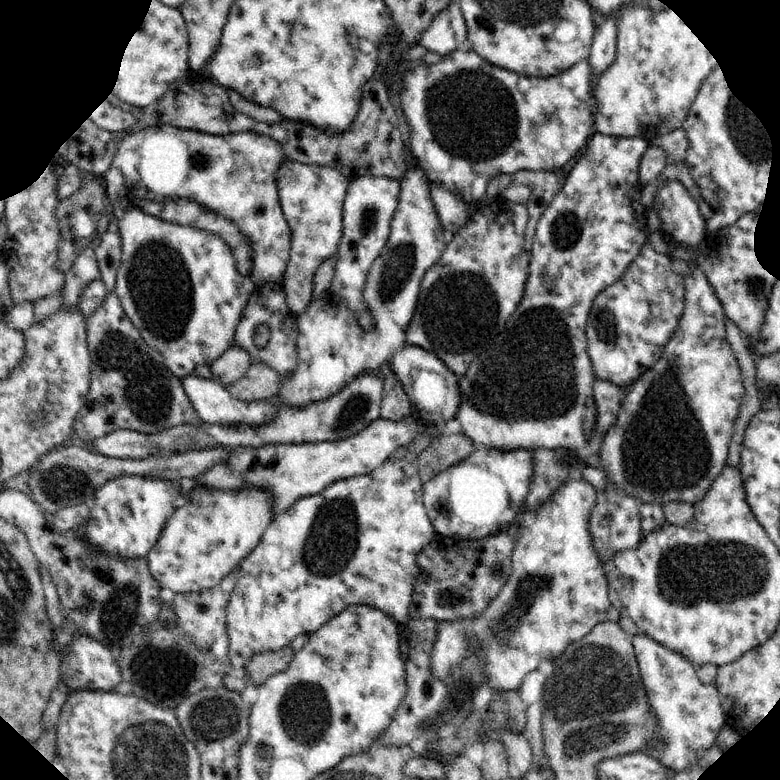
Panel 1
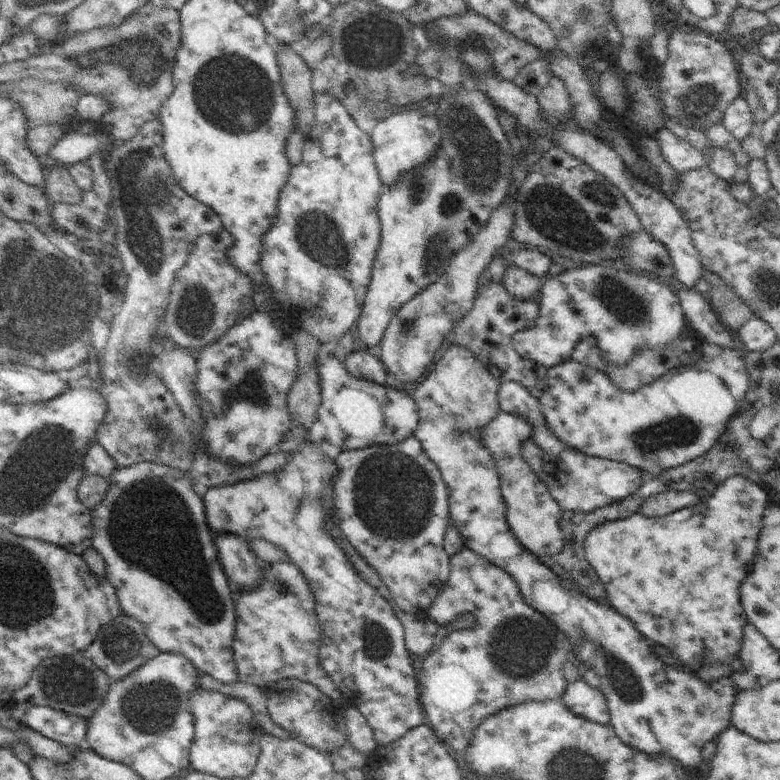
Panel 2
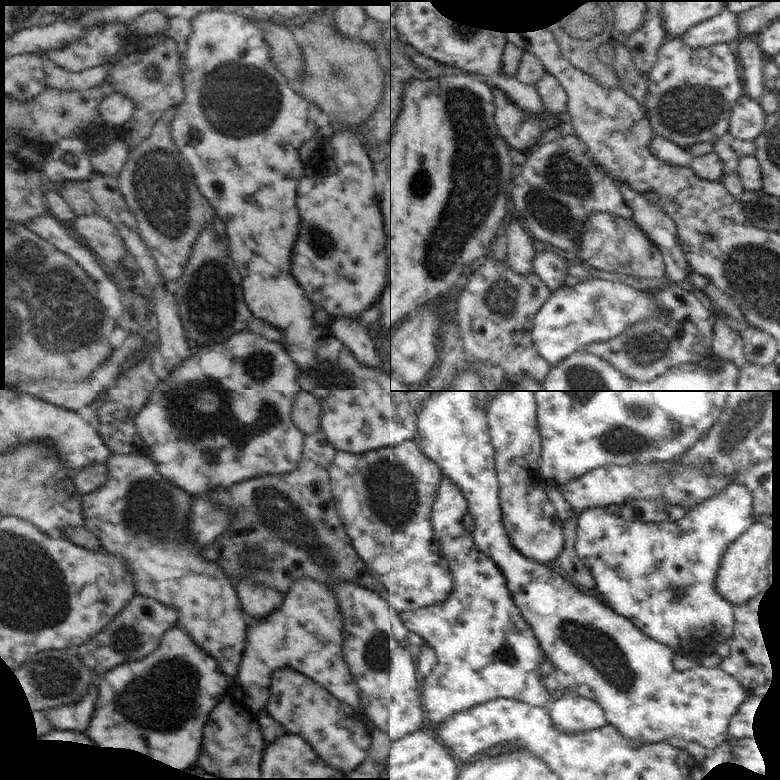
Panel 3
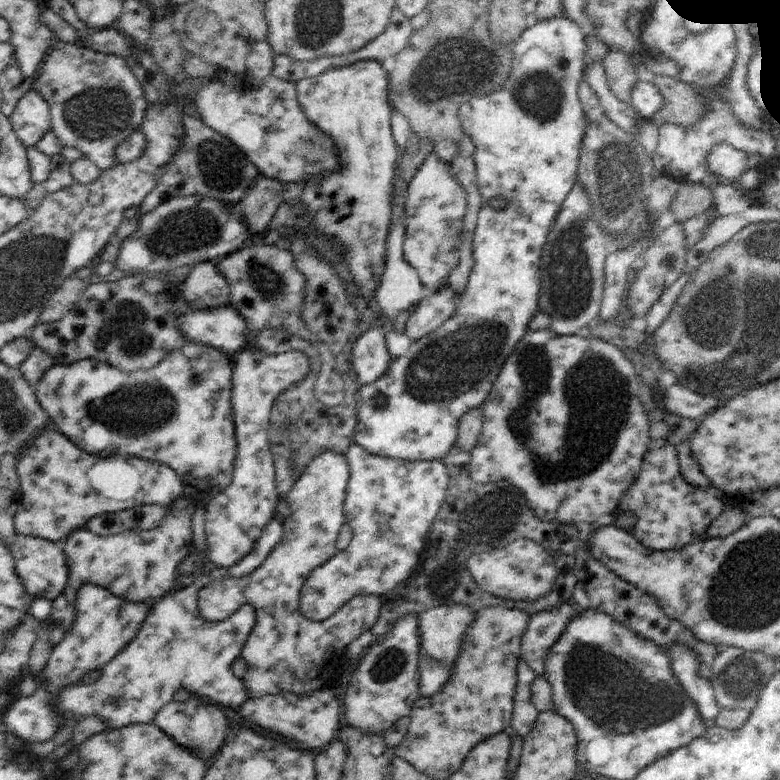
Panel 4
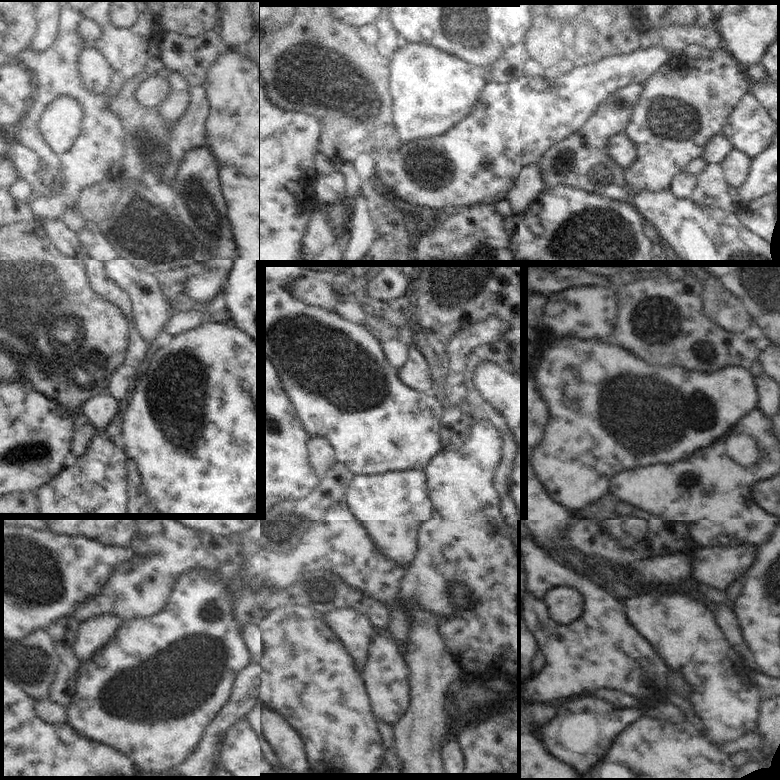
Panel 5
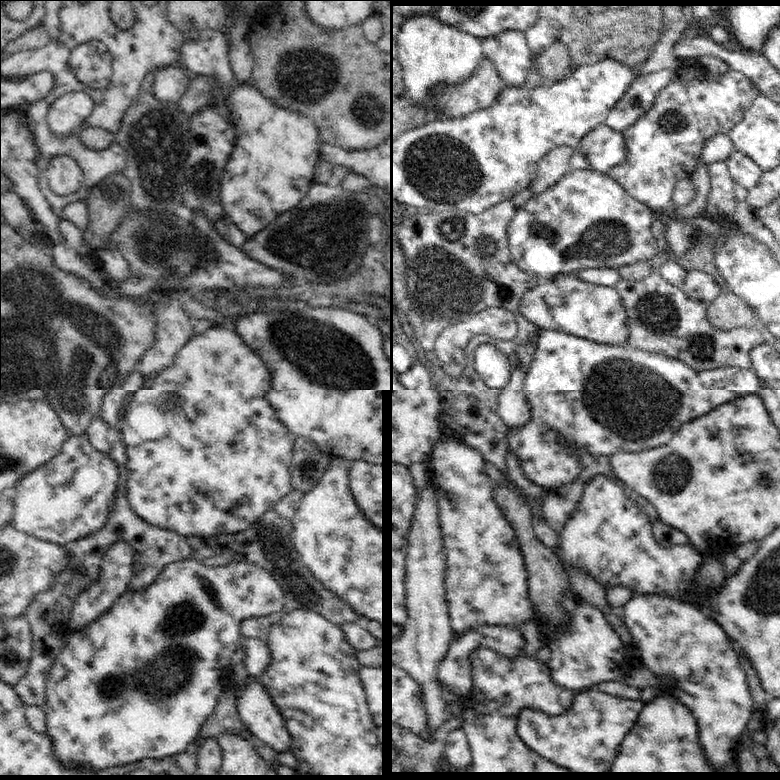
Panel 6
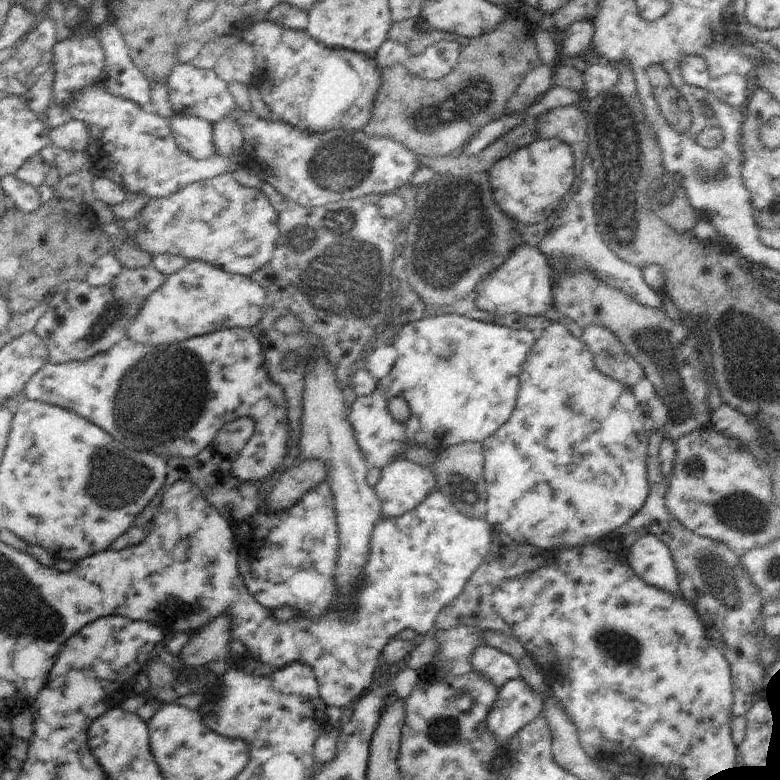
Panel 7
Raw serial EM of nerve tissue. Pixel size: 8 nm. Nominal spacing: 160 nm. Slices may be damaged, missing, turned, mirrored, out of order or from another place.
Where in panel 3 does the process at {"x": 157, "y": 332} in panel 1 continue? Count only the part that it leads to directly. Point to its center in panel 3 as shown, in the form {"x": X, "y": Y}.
{"x": 574, "y": 316}

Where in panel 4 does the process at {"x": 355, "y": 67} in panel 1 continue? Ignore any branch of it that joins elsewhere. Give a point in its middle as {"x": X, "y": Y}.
{"x": 136, "y": 566}

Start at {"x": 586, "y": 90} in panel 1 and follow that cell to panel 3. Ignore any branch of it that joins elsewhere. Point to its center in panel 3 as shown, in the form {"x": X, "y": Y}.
{"x": 486, "y": 651}

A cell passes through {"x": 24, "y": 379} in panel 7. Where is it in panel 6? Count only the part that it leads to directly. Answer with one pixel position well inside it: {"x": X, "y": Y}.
{"x": 778, "y": 374}

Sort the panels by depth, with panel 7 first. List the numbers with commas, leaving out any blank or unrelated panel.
7, 6, 5, 4, 3, 2, 1

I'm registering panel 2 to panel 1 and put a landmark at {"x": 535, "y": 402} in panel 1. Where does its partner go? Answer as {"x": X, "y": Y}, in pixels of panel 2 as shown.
{"x": 276, "y": 480}

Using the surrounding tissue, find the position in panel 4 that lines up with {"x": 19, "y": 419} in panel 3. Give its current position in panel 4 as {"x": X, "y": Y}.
{"x": 760, "y": 422}

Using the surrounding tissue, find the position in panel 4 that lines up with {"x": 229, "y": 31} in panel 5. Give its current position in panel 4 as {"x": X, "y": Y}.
{"x": 548, "y": 29}

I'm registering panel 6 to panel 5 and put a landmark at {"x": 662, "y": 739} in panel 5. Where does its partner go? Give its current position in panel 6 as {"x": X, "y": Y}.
{"x": 664, "y": 733}

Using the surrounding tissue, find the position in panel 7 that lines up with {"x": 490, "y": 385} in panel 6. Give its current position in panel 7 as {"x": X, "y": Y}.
{"x": 292, "y": 379}

